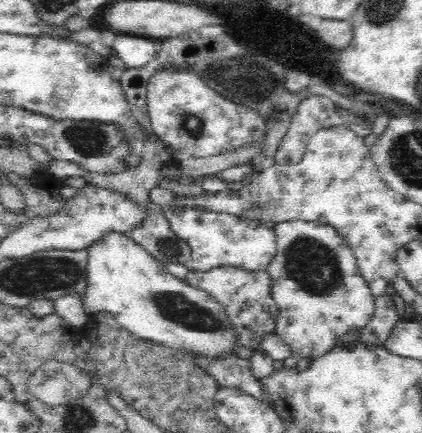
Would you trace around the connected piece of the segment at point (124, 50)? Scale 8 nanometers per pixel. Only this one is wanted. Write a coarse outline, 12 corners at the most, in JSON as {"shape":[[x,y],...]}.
{"shape":[[117,34],[111,50],[125,68],[155,57],[150,37]]}

